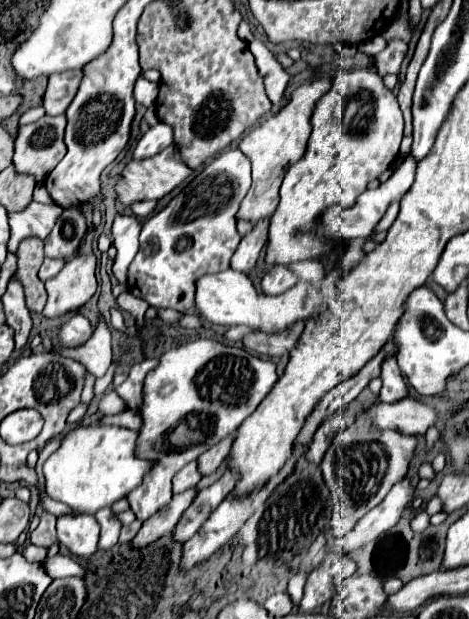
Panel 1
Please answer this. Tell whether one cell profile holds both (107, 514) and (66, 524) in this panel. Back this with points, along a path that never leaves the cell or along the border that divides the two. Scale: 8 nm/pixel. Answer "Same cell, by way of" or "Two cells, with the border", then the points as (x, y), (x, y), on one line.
Two cells, with the border (94, 515), (95, 519), (97, 519), (100, 525), (98, 550)

